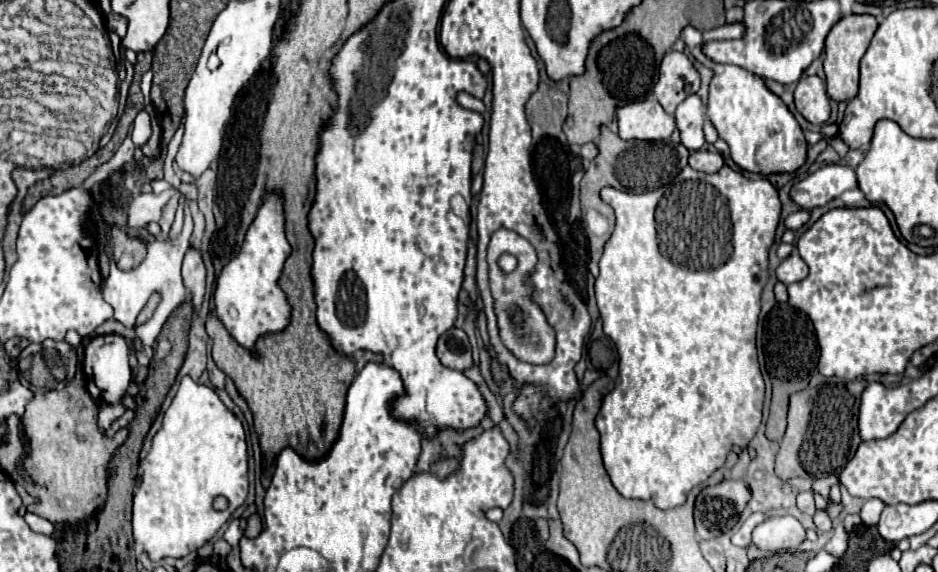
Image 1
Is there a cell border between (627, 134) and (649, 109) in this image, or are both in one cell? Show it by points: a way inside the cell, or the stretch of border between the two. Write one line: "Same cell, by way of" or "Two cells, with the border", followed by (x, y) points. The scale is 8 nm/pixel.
Same cell, by way of (642, 124)

